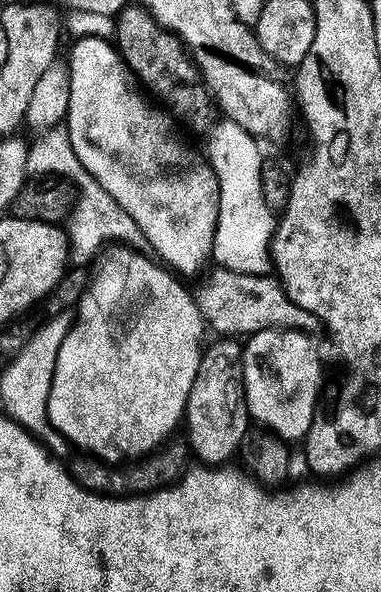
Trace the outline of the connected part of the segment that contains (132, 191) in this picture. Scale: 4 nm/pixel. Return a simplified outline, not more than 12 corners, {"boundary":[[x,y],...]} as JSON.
{"boundary":[[108,39],[66,59],[77,160],[172,271],[212,257],[219,181]]}

